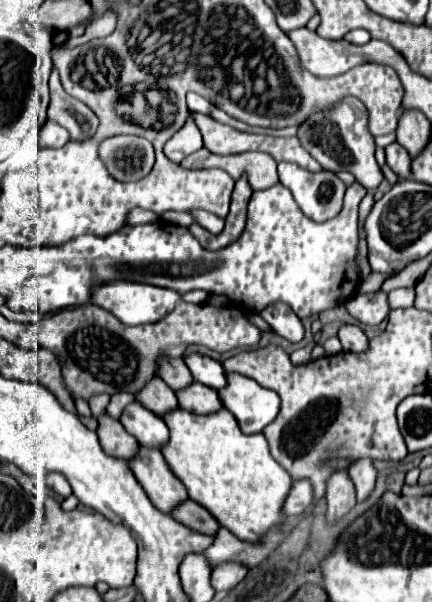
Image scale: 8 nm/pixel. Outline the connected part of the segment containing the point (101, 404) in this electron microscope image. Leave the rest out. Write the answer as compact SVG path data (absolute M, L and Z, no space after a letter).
M100 393L100 395L90 397L90 409L92 409L92 415L94 415L94 417L102 415L102 411L106 411L108 401L110 401L110 395L106 395L106 393Z

